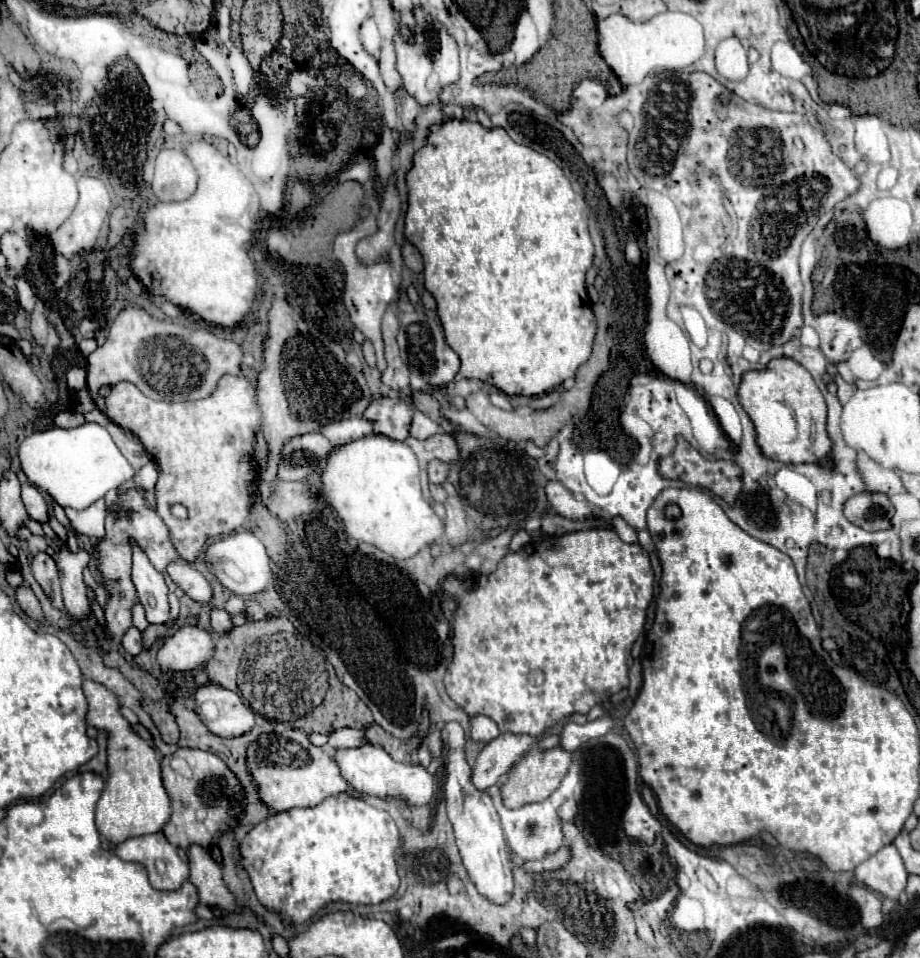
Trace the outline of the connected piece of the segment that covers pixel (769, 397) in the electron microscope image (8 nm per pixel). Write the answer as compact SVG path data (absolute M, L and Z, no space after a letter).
M773 359L763 371L749 371L739 387L739 401L757 429L763 453L783 463L829 465L831 441L825 431L827 407L821 391L805 367L793 359Z

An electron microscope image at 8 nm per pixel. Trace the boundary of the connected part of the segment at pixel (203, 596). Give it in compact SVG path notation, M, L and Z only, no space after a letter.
M171 563L167 567L167 573L169 577L175 581L175 585L185 593L189 595L193 601L197 603L211 603L213 601L213 587L209 583L209 579L193 569L189 563Z

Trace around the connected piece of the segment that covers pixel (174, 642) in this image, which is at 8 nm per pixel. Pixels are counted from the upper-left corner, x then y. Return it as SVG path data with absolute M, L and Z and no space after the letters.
M181 627L157 653L163 673L189 672L202 668L213 656L215 641L199 627Z

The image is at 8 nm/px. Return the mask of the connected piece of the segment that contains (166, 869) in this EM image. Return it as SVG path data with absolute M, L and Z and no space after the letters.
M163 833L131 837L117 845L117 857L129 863L141 863L147 869L149 883L161 891L177 891L189 879L189 867Z

